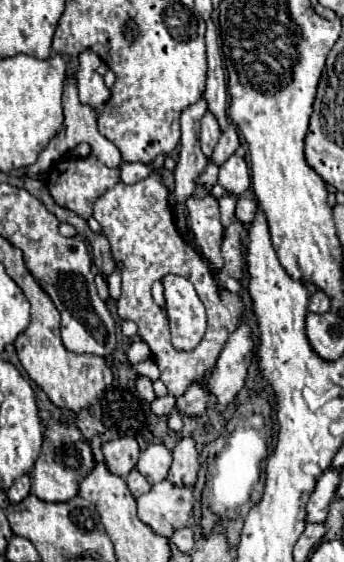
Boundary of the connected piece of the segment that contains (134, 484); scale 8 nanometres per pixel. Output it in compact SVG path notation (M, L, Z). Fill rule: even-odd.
M133 469L133 471L127 475L125 483L127 483L127 487L129 487L129 491L131 491L131 495L133 495L135 499L141 497L145 491L151 489L151 483L149 483L137 469Z

